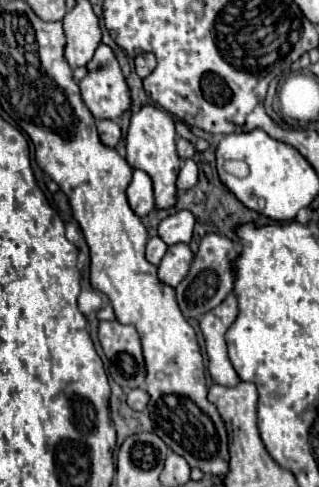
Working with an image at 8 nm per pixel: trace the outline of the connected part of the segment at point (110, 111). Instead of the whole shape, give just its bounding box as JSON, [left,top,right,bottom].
[79,43,131,121]

